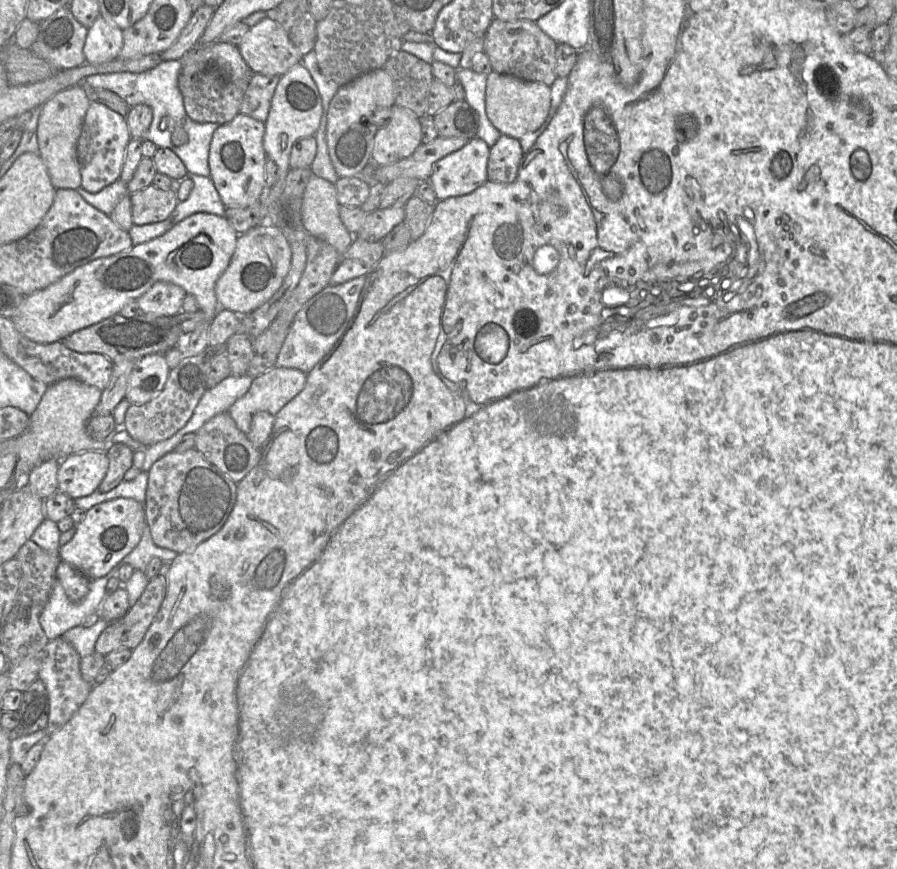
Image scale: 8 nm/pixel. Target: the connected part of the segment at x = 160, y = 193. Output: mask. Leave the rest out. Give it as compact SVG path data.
M152 184L143 190L132 193L130 201L134 225L163 221L168 218L178 203L173 190L162 190Z

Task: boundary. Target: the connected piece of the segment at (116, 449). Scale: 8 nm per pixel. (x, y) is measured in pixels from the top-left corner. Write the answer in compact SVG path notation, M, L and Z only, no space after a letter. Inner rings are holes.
M124 444L110 445L106 453L108 469L97 489L98 491L108 492L123 480L126 471L132 467L133 453L134 451Z

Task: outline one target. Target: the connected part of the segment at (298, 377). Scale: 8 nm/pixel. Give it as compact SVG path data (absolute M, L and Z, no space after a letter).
M274 366L253 378L249 390L231 405L228 410L230 417L255 447L262 448L267 441L277 413L303 390L306 384L306 375L298 369Z

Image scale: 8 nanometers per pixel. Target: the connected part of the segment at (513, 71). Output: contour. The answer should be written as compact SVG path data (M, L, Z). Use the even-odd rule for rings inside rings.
M493 18L484 34L484 53L493 71L526 81L542 82L549 87L556 79L557 43L529 20L502 21Z

